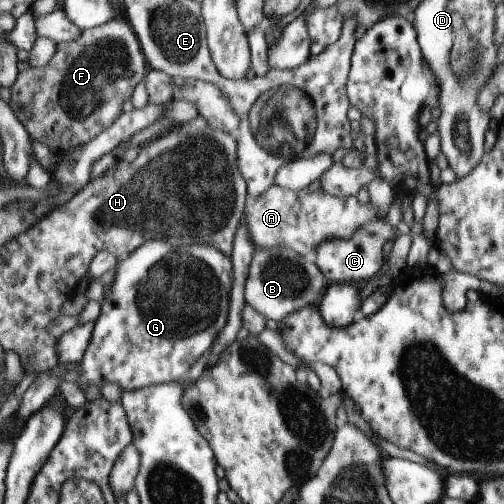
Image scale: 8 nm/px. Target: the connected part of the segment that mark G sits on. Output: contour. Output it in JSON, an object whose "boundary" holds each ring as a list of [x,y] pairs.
{"boundary":[[[163,239],[145,241],[129,258],[117,261],[110,292],[102,302],[91,344],[80,364],[80,380],[83,384],[100,387],[113,382],[124,391],[182,382],[191,366],[212,350],[211,346],[228,324],[234,286],[232,256],[225,256],[217,246],[193,244],[178,247]]]}

